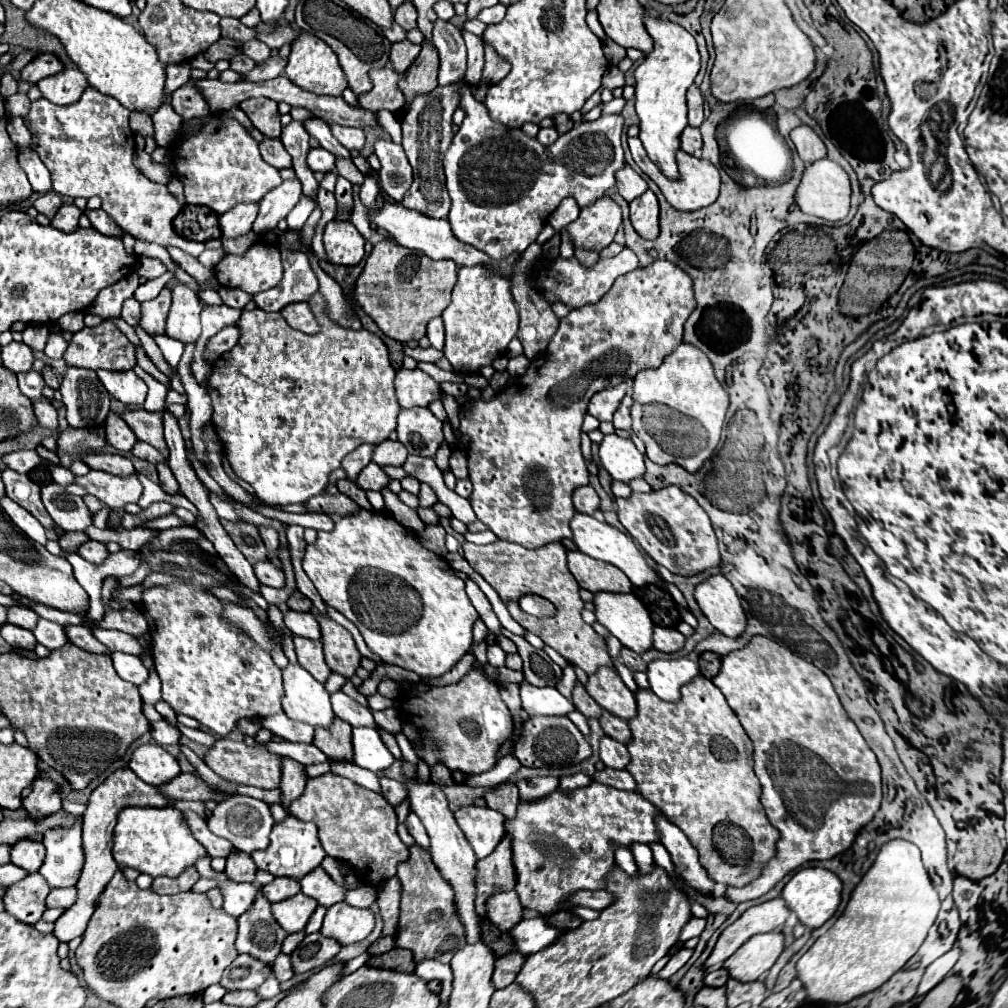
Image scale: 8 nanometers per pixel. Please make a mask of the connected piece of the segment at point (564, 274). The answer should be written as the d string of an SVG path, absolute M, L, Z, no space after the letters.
M625 248L615 258L599 258L591 268L585 268L575 256L567 258L567 260L557 256L555 262L547 262L545 258L539 258L535 262L531 274L527 276L527 280L535 290L541 288L541 294L549 304L563 302L569 308L579 308L579 306L585 306L585 304L595 304L613 286L617 276L633 272L635 268L639 268L639 260L637 260L633 250Z

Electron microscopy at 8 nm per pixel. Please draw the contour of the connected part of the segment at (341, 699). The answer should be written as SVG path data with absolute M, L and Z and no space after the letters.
M335 692L331 696L331 704L333 704L335 716L339 716L345 722L349 722L353 728L357 728L357 726L373 728L375 726L375 720L373 720L371 710L365 708L365 706L361 706L359 702L355 702L345 692Z

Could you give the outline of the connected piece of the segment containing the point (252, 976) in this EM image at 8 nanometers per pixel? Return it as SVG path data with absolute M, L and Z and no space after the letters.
M239 954L233 966L229 966L221 978L221 986L227 992L233 990L257 990L261 982L265 980L265 966L257 962L255 958L249 958L249 954Z

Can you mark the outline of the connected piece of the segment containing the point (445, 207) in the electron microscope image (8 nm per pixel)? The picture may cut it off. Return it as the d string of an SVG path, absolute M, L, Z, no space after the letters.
M465 78L451 84L451 86L437 86L427 94L419 94L407 108L403 120L403 148L413 168L413 184L407 190L401 204L409 210L417 210L431 218L447 218L451 210L451 198L445 188L445 174L443 174L443 152L449 148L453 140L453 112L459 108L461 102L461 86L465 86Z

